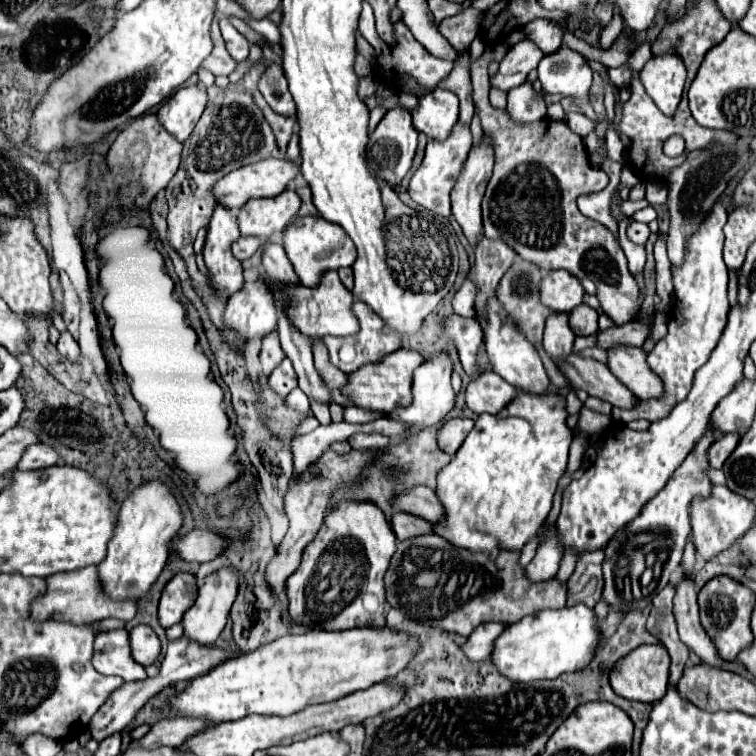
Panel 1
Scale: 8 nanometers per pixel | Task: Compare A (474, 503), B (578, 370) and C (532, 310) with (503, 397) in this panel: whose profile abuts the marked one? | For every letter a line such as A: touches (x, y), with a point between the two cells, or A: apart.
A: touches (501, 409)
B: apart
C: apart

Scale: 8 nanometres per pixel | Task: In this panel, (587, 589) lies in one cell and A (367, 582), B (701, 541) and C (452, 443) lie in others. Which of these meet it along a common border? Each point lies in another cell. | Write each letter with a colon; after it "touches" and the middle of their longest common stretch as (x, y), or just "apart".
A: apart
B: apart
C: apart

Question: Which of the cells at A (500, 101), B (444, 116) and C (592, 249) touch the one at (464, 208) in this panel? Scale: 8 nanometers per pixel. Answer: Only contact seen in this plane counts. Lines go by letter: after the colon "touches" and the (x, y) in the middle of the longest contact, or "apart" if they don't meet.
A: apart
B: apart
C: touches (487, 183)

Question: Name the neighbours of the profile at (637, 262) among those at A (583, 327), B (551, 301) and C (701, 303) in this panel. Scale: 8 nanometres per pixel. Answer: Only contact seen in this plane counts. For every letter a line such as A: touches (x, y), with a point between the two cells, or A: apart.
A: apart
B: apart
C: apart

